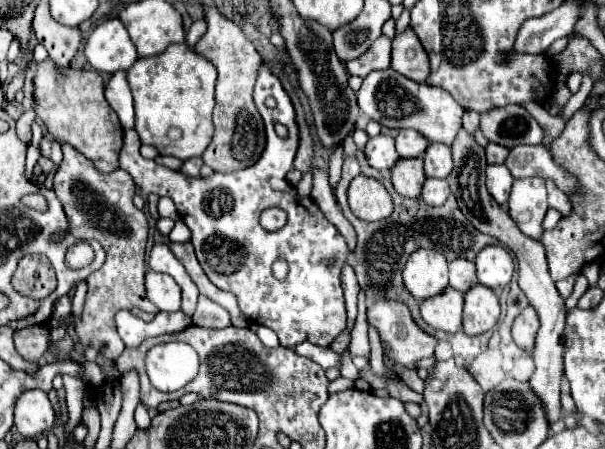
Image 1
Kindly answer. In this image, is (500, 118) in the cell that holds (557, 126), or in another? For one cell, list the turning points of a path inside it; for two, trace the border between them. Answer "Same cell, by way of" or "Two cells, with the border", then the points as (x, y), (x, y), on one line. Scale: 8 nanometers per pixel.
Two cells, with the border (522, 104), (522, 106), (540, 123), (540, 126), (544, 129), (544, 139), (542, 140), (542, 144)

